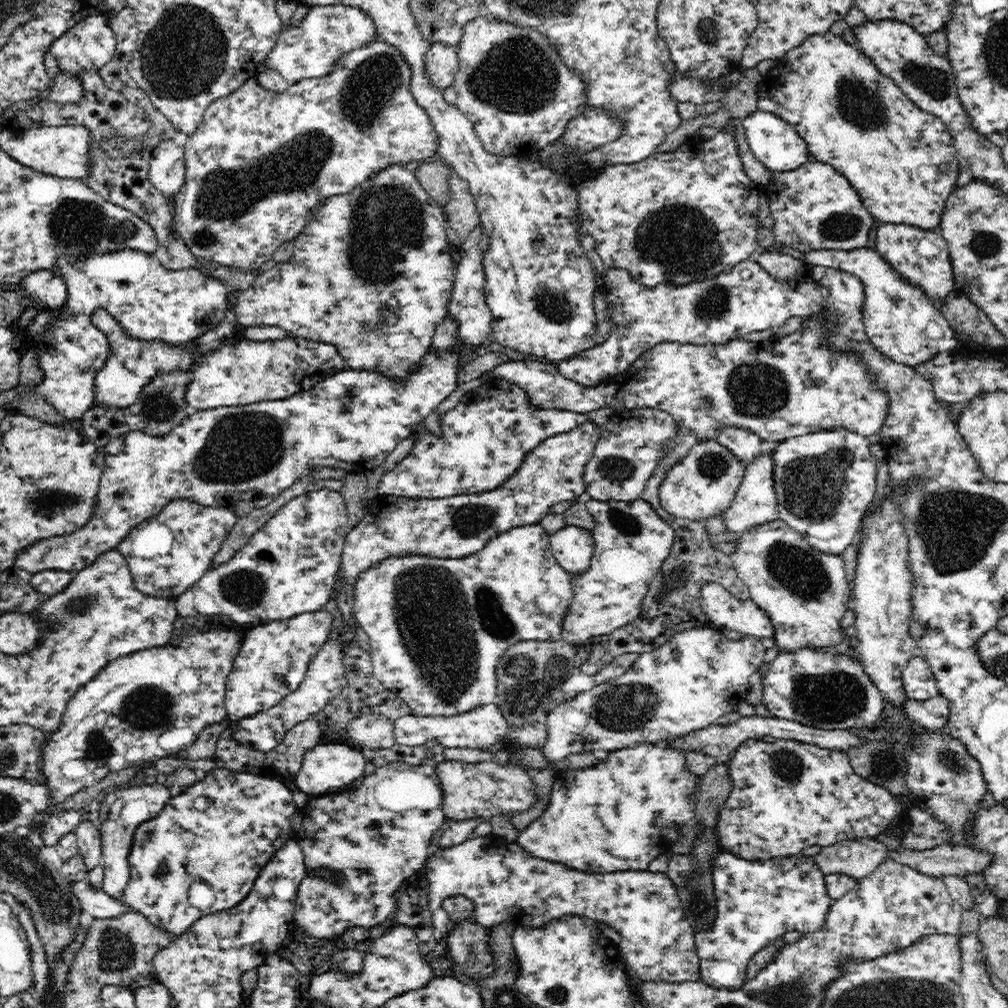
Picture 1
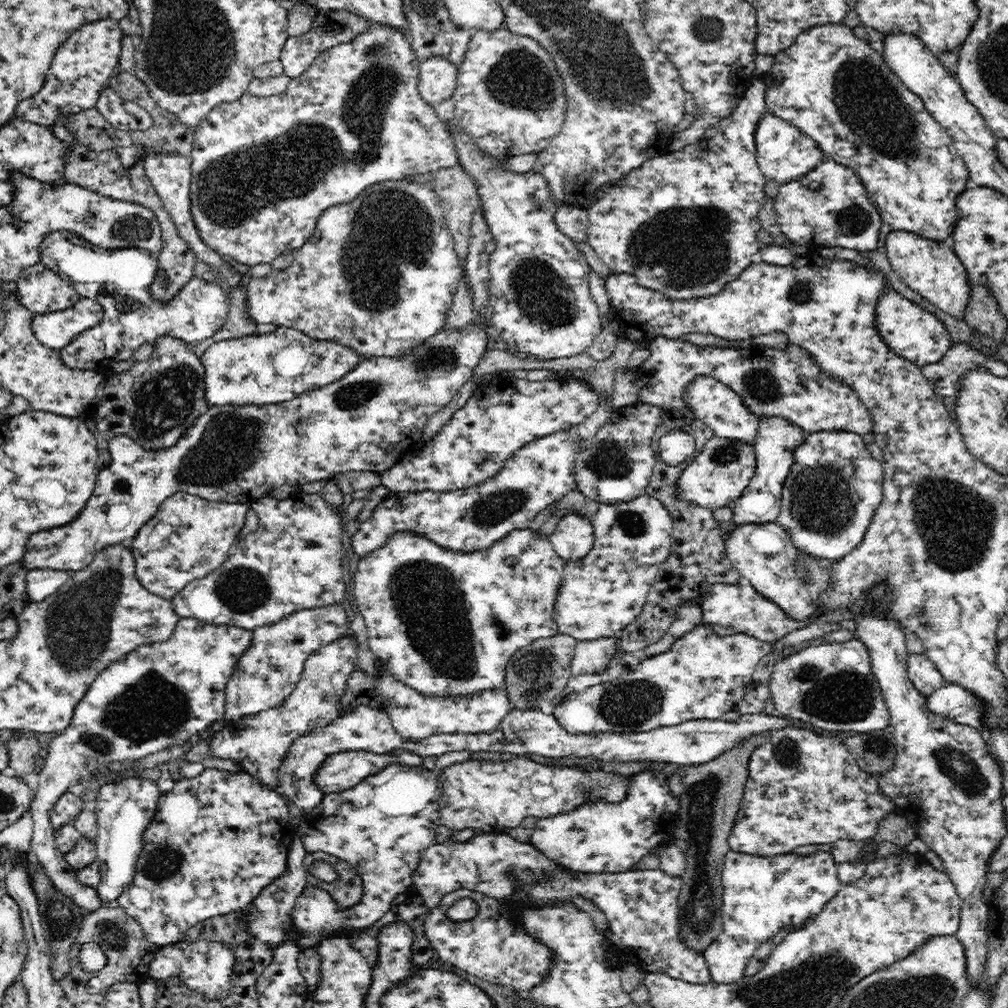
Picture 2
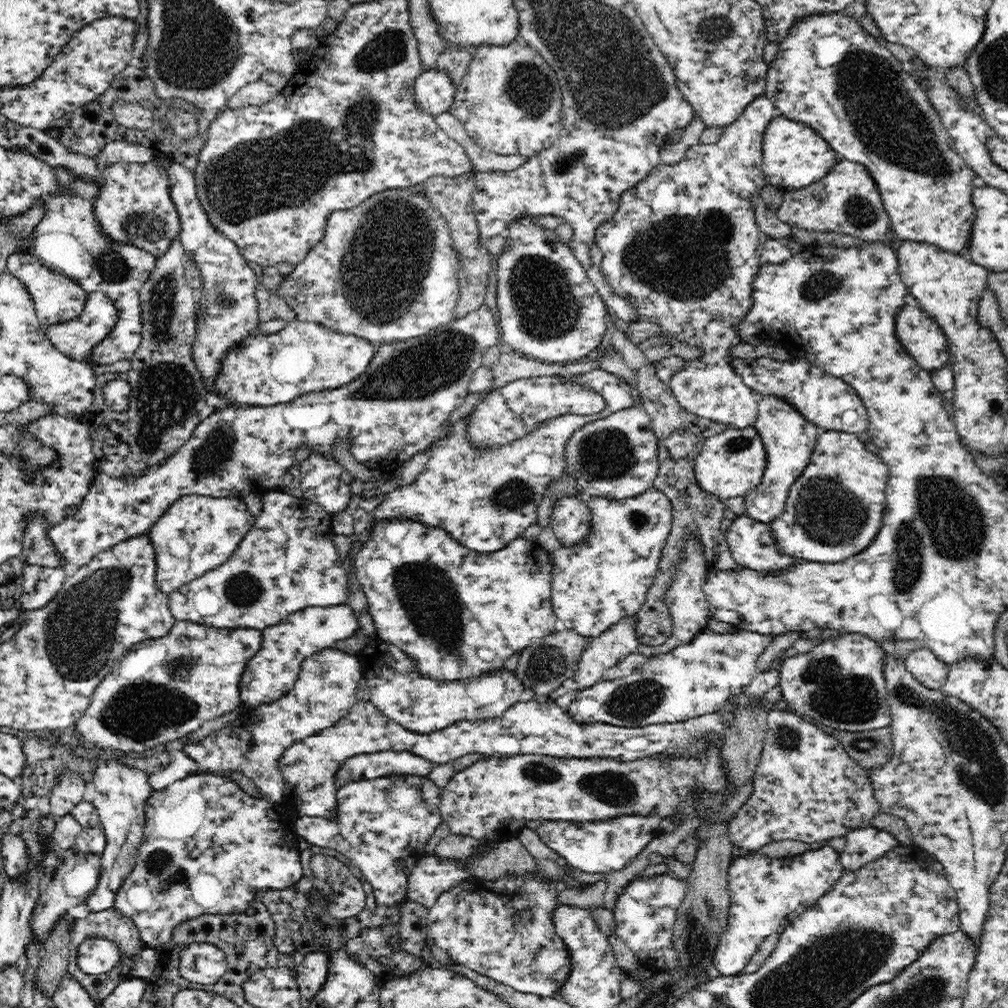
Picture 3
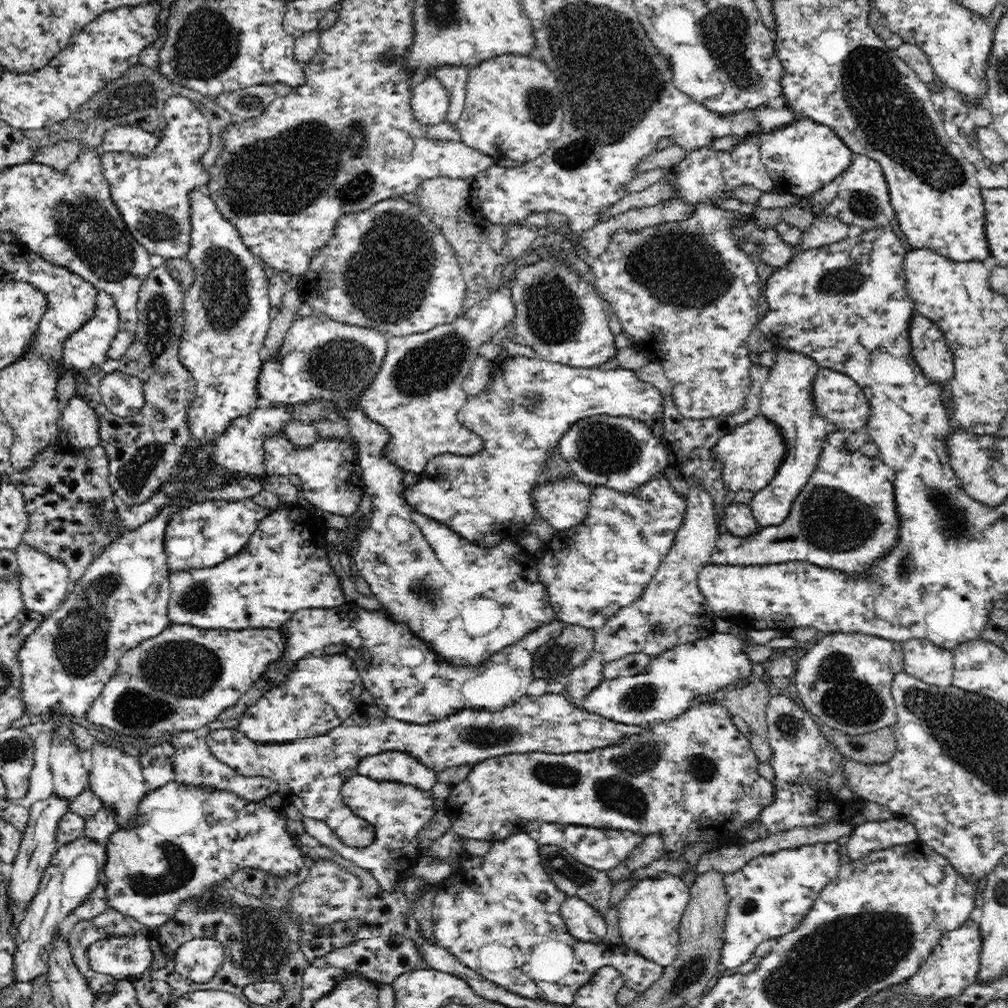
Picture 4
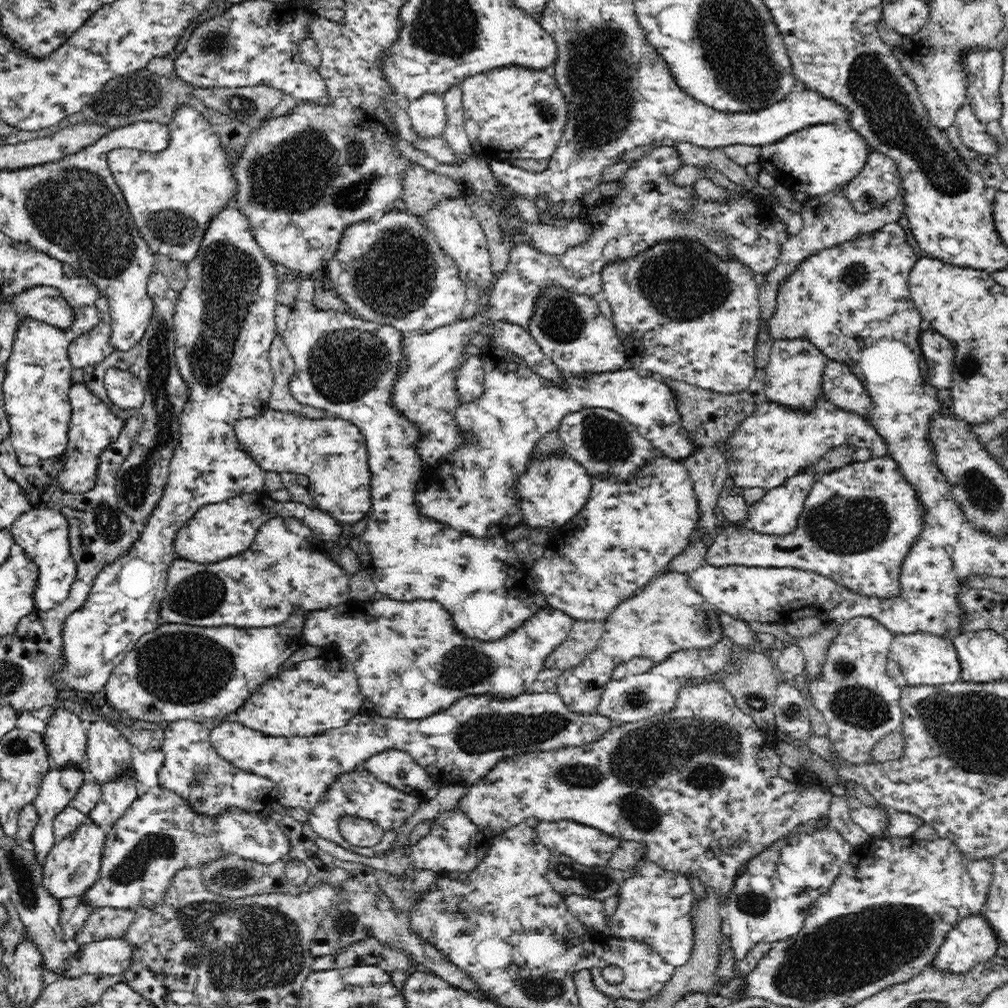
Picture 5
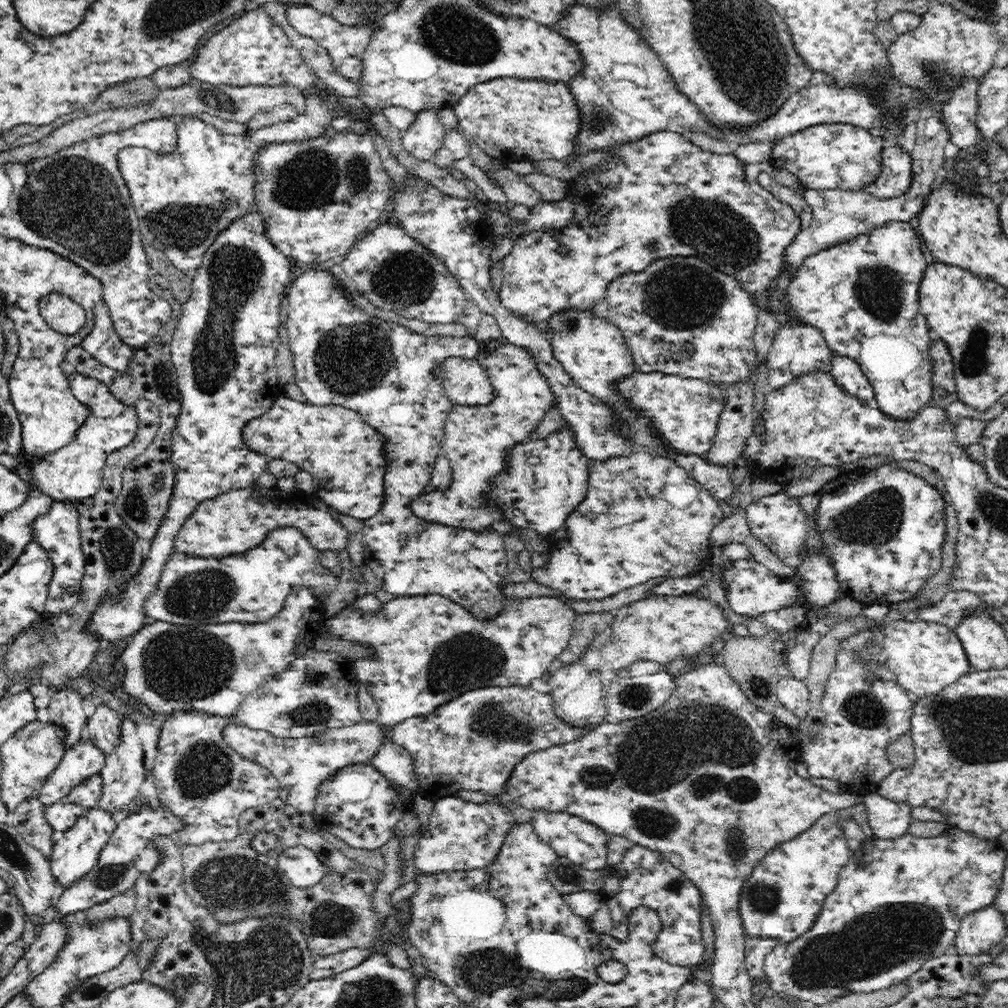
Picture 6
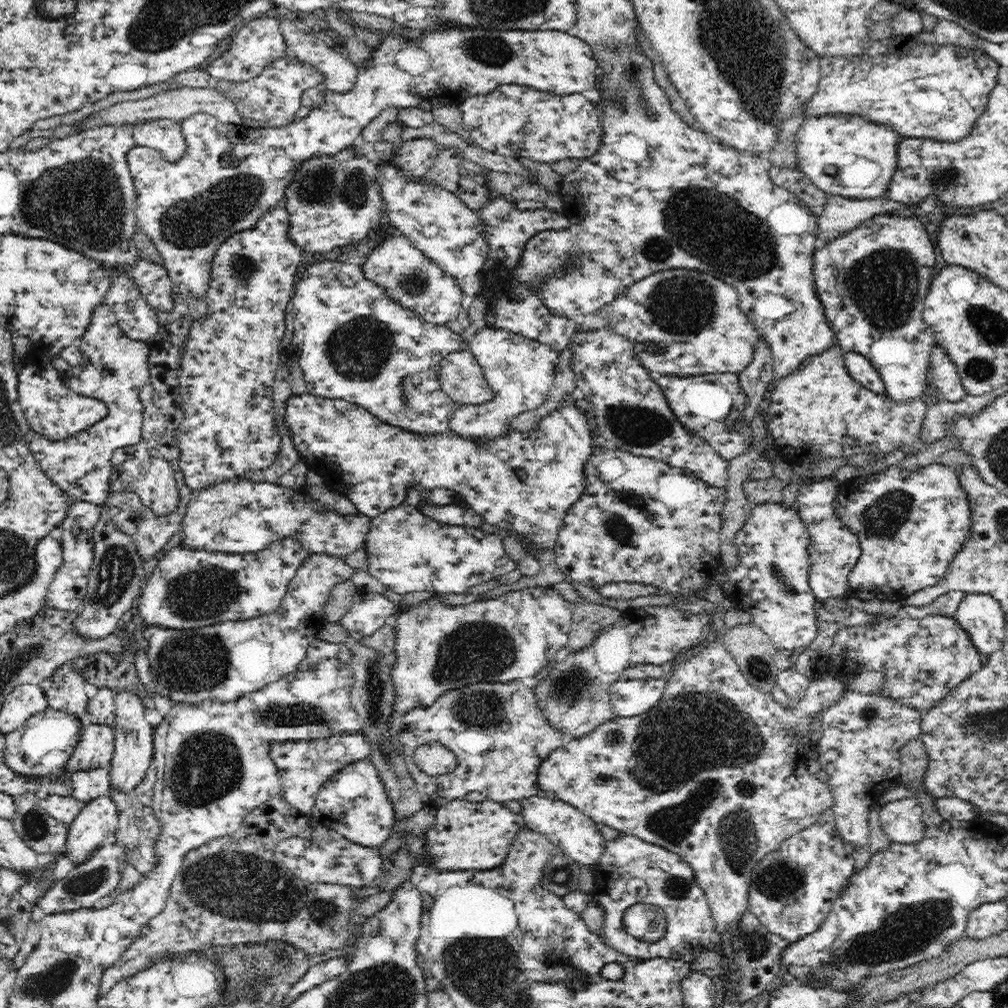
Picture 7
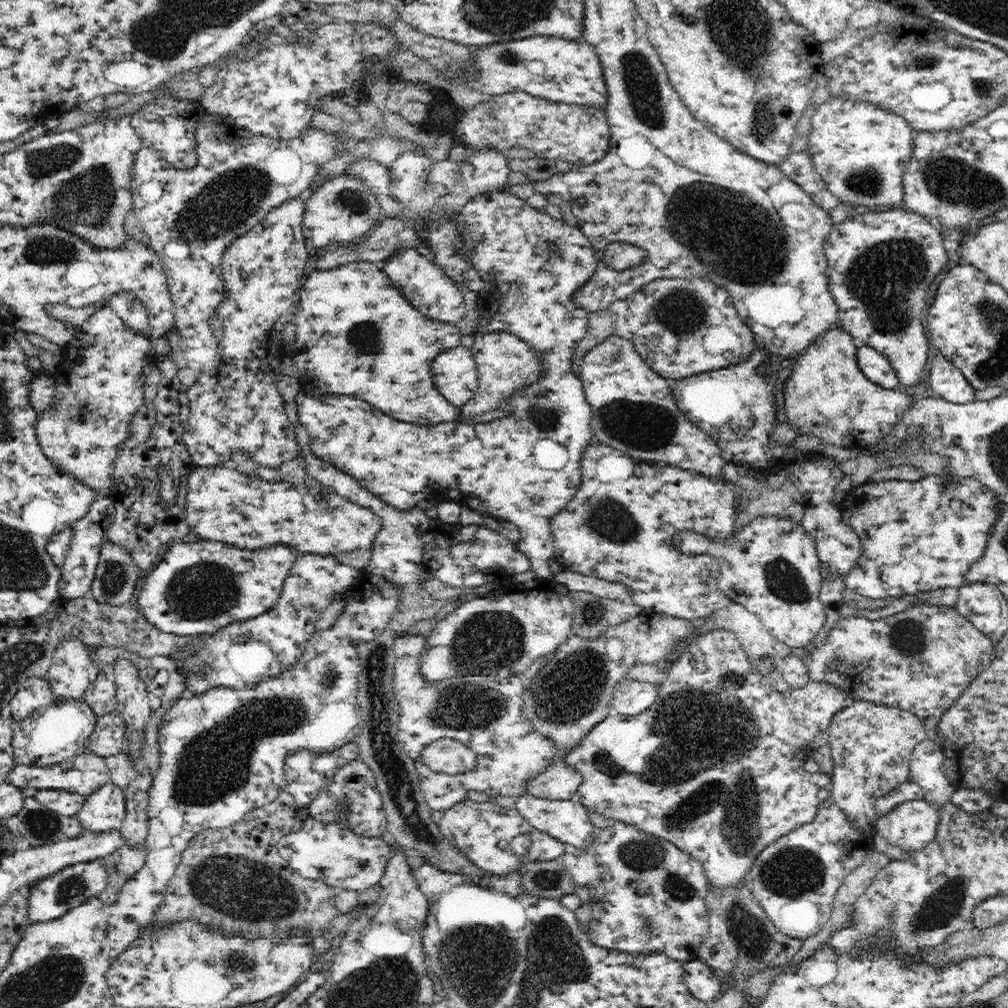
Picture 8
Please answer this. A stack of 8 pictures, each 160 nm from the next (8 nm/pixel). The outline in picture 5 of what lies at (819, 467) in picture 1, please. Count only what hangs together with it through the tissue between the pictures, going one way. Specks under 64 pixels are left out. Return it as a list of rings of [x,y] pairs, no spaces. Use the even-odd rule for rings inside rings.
[[[890,455],[870,457],[865,462],[852,462],[815,481],[794,534],[776,537],[758,534],[750,528],[739,531],[726,529],[714,539],[705,562],[715,567],[744,565],[804,570],[832,579],[855,594],[894,600],[904,592],[901,572],[912,547],[925,530],[926,513],[927,506],[919,490],[907,481],[899,462]]]

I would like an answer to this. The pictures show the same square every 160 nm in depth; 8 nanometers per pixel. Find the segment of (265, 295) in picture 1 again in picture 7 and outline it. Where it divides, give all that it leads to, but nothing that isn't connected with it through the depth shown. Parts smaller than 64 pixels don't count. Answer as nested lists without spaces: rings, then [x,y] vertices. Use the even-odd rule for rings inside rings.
[[[388,236],[385,241],[361,263],[367,277],[379,282],[394,300],[419,313],[426,322],[445,324],[456,319],[462,312],[463,290],[454,278],[417,250],[406,237]]]

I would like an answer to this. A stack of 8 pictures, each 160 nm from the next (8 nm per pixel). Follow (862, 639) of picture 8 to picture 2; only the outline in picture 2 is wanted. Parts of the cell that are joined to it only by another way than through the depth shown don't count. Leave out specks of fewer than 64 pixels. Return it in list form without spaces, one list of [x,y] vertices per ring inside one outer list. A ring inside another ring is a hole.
[[[925,653],[909,654],[906,668],[915,687],[927,697],[945,685],[943,674]]]

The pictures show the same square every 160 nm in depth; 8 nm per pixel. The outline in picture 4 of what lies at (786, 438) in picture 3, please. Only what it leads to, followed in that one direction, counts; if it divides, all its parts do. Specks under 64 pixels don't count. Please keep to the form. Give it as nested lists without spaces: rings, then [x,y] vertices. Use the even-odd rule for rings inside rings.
[[[783,347],[774,348],[774,362],[768,380],[761,389],[761,412],[783,430],[789,444],[788,456],[779,468],[775,479],[754,495],[749,502],[757,528],[780,526],[790,514],[795,500],[802,494],[819,464],[831,424],[819,413],[814,400],[814,381],[821,366],[811,356],[798,350]]]

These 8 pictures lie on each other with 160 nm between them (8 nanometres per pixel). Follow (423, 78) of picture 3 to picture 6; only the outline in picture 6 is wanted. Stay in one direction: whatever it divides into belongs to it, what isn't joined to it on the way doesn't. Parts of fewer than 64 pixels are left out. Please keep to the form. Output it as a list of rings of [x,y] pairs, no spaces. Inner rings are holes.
[[[434,111],[418,113],[418,120],[404,131],[403,148],[413,159],[433,161],[442,149],[446,132],[442,129]]]

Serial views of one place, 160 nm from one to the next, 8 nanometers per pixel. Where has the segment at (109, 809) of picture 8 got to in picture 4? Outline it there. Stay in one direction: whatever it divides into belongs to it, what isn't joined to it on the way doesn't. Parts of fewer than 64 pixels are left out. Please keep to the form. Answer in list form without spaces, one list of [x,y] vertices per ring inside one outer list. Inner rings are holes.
[[[80,834],[72,842],[63,843],[56,849],[44,870],[36,894],[27,906],[26,916],[13,933],[12,980],[15,984],[33,984],[48,968],[48,950],[63,919],[80,906],[99,885],[100,873],[106,860],[106,841]]]

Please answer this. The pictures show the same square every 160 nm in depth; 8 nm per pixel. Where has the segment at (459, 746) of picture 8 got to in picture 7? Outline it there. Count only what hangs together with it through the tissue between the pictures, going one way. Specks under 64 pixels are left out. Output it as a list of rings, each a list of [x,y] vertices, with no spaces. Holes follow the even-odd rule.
[[[428,742],[420,745],[410,756],[417,762],[419,769],[430,776],[455,774],[459,767],[459,756],[443,742]]]

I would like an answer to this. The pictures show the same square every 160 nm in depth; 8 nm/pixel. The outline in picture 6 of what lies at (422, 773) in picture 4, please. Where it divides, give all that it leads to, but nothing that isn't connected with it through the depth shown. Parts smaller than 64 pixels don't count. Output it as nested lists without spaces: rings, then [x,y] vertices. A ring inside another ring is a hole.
[[[438,594],[397,598],[384,604],[382,612],[376,616],[362,616],[351,608],[340,613],[340,618],[326,622],[327,628],[335,637],[346,640],[369,642],[378,650],[378,660],[356,661],[350,665],[359,681],[371,686],[372,694],[378,702],[377,716],[378,741],[370,763],[389,781],[401,784],[410,790],[416,786],[412,757],[403,747],[393,742],[394,728],[408,718],[430,714],[437,706],[450,702],[452,698],[486,686],[530,685],[534,678],[545,678],[548,667],[561,658],[572,635],[572,624],[576,612],[560,599],[540,596],[539,598],[512,598],[503,602],[503,610],[491,618],[480,619],[476,611],[460,605]]]

